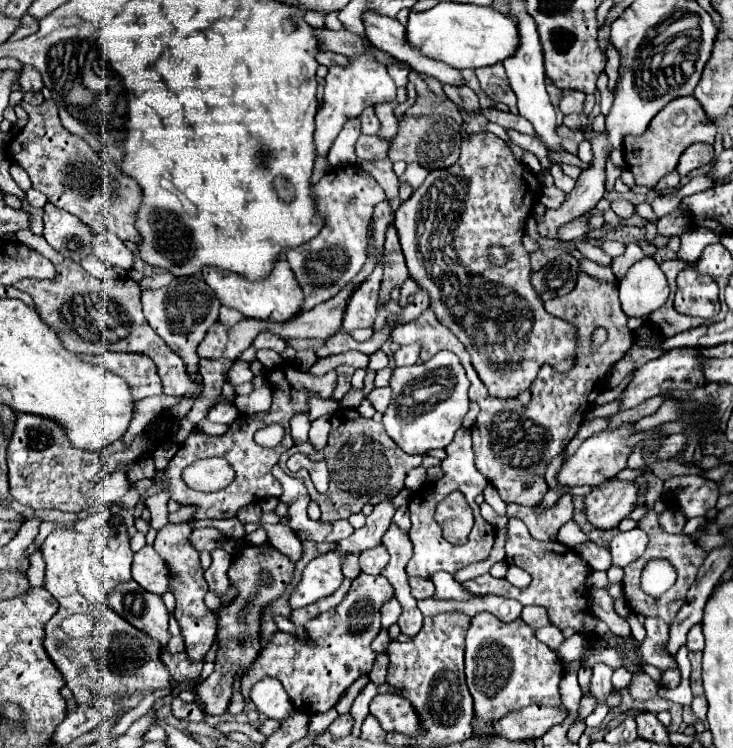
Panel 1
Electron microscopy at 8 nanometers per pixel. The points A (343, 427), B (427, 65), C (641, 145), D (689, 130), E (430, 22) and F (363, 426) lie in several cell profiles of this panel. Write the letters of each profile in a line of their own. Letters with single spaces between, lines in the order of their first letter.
A F
B
C D
E

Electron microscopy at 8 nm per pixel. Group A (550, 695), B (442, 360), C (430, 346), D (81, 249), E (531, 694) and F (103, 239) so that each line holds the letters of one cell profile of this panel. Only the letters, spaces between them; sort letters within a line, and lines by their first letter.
A E
B
C
D
F

